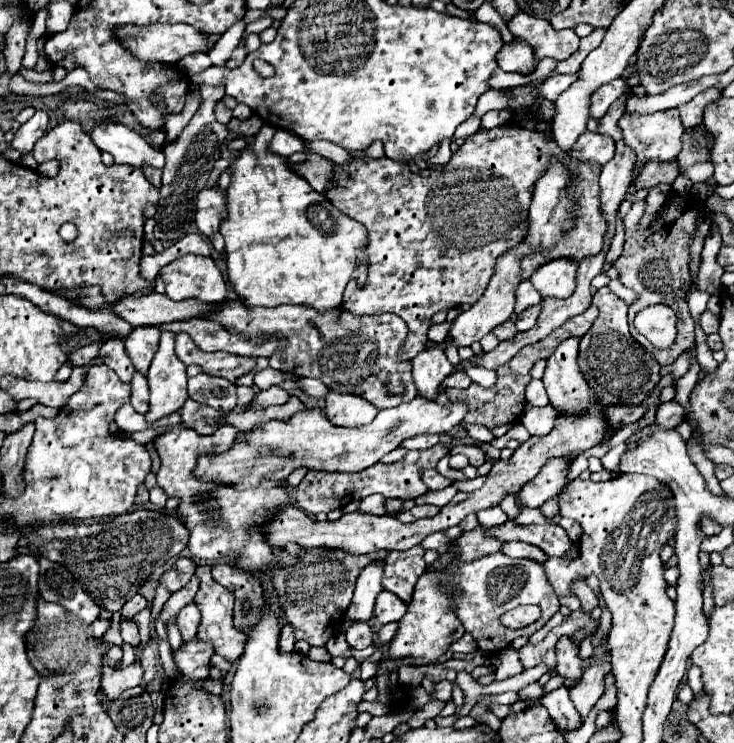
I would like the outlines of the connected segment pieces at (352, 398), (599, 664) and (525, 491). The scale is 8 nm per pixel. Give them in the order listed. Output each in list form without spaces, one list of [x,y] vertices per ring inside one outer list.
[[[330,392],[326,396],[324,412],[334,426],[356,428],[362,424],[370,424],[376,418],[378,408],[370,406],[370,402],[366,402],[364,398],[358,398],[356,394],[334,394],[334,392]]]
[[[602,648],[602,652],[598,656],[590,658],[590,666],[584,670],[584,676],[578,682],[578,686],[570,688],[570,698],[582,718],[588,716],[592,706],[602,696],[604,678],[608,672],[612,672],[610,670],[610,652],[608,652],[608,648]]]
[[[552,458],[542,472],[538,474],[538,478],[534,478],[532,482],[528,482],[516,496],[516,504],[518,506],[526,506],[526,508],[540,508],[546,500],[554,498],[558,494],[558,490],[566,484],[566,474],[568,474],[568,460],[564,458]]]

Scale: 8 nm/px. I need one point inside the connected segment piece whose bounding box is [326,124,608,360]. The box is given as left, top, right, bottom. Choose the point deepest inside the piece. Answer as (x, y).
(434, 240)

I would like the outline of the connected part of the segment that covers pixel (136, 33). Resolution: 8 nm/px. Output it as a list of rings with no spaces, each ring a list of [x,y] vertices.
[[[150,24],[150,26],[120,26],[116,28],[118,40],[140,60],[156,60],[156,62],[178,62],[188,54],[196,52],[208,52],[214,48],[214,42],[204,38],[202,32],[198,32],[194,26],[188,24]]]

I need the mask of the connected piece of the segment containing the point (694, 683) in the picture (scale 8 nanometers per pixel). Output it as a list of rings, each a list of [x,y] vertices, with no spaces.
[[[692,664],[688,670],[688,685],[697,696],[699,696],[703,692],[701,669],[694,664]]]

